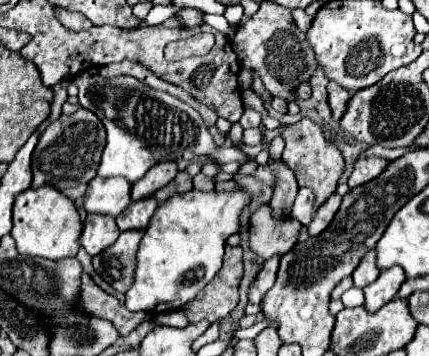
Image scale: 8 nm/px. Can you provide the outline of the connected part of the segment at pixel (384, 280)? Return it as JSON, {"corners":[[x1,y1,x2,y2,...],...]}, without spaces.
{"corners":[[397,265,391,267,391,269,381,271,377,281,363,289,363,293,365,293,365,305,363,307,371,313,379,311,385,303,395,299,395,295,397,295,403,281,405,281,405,273]]}

